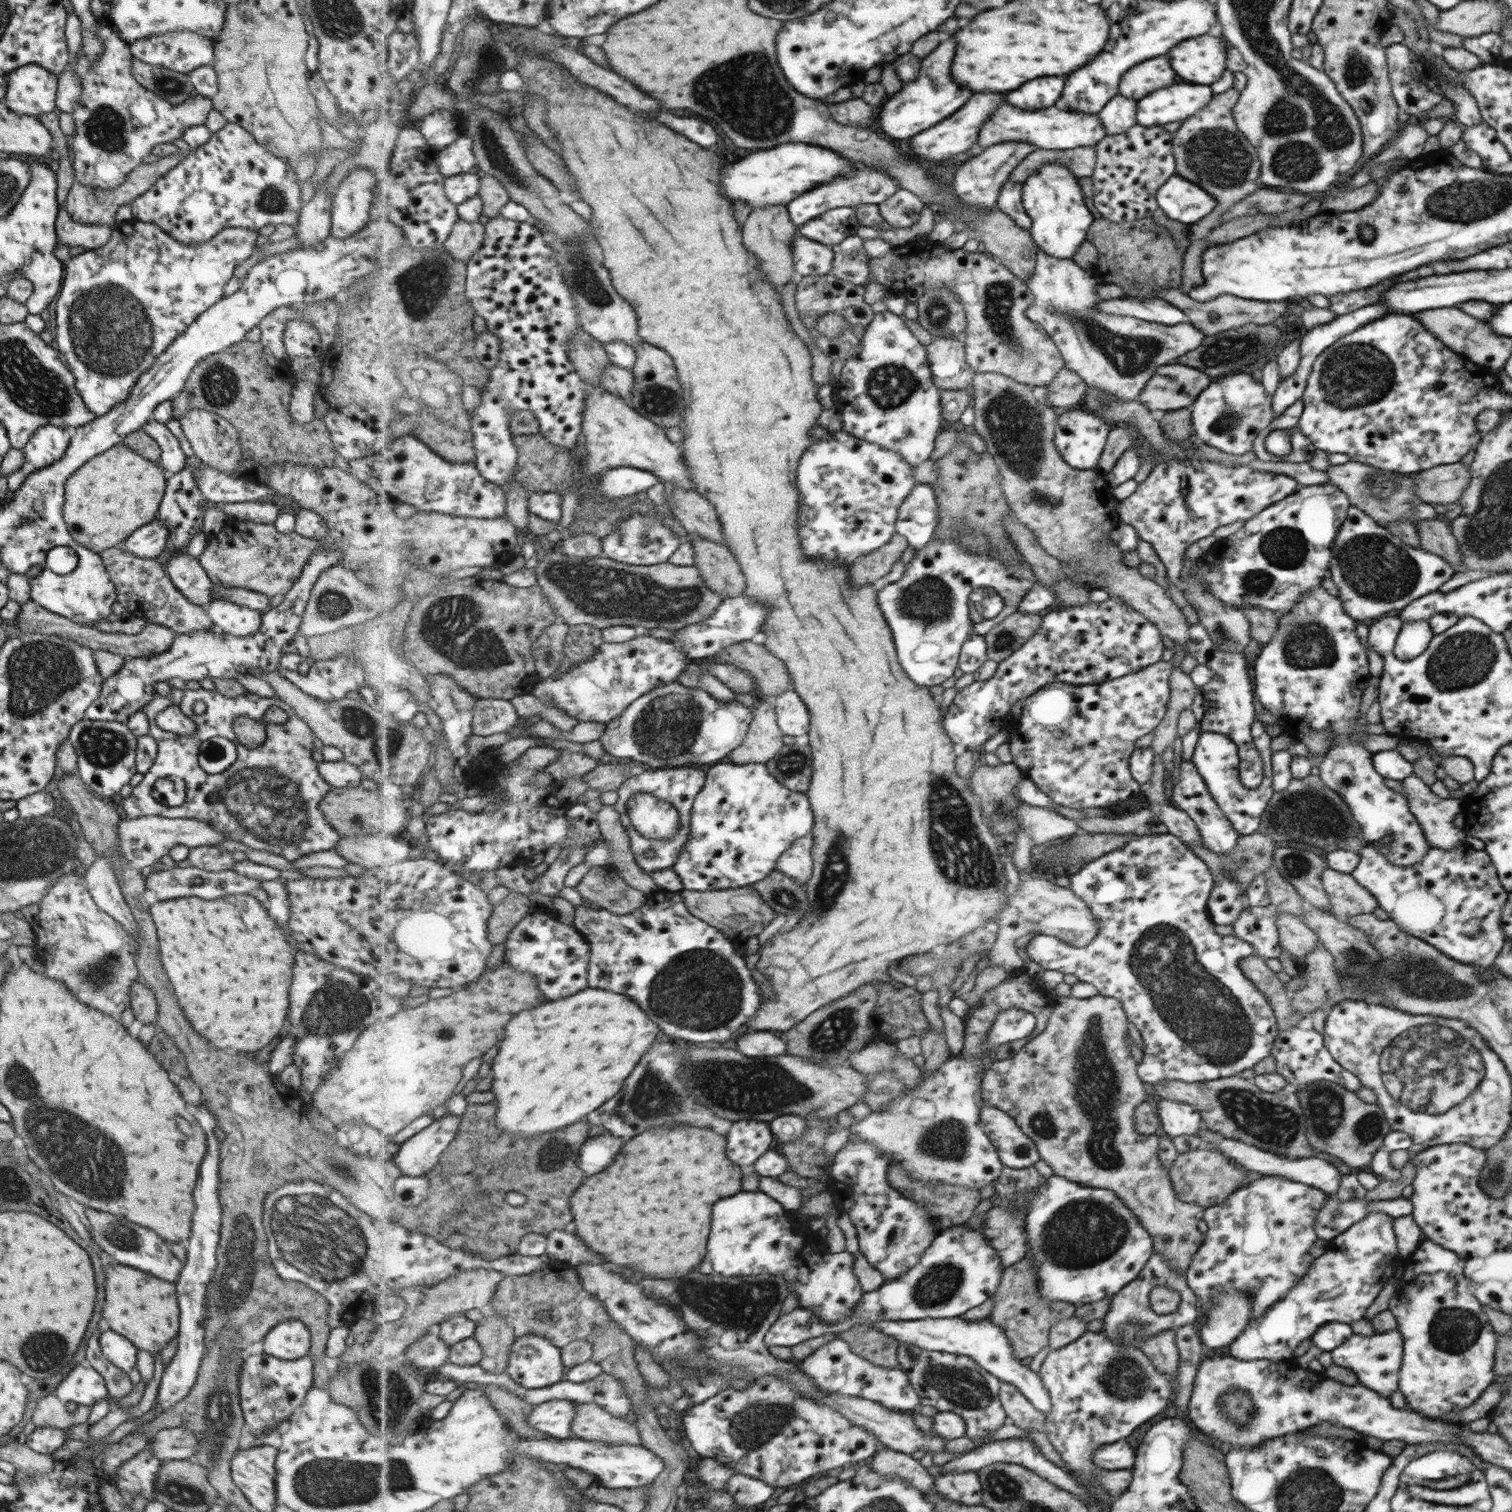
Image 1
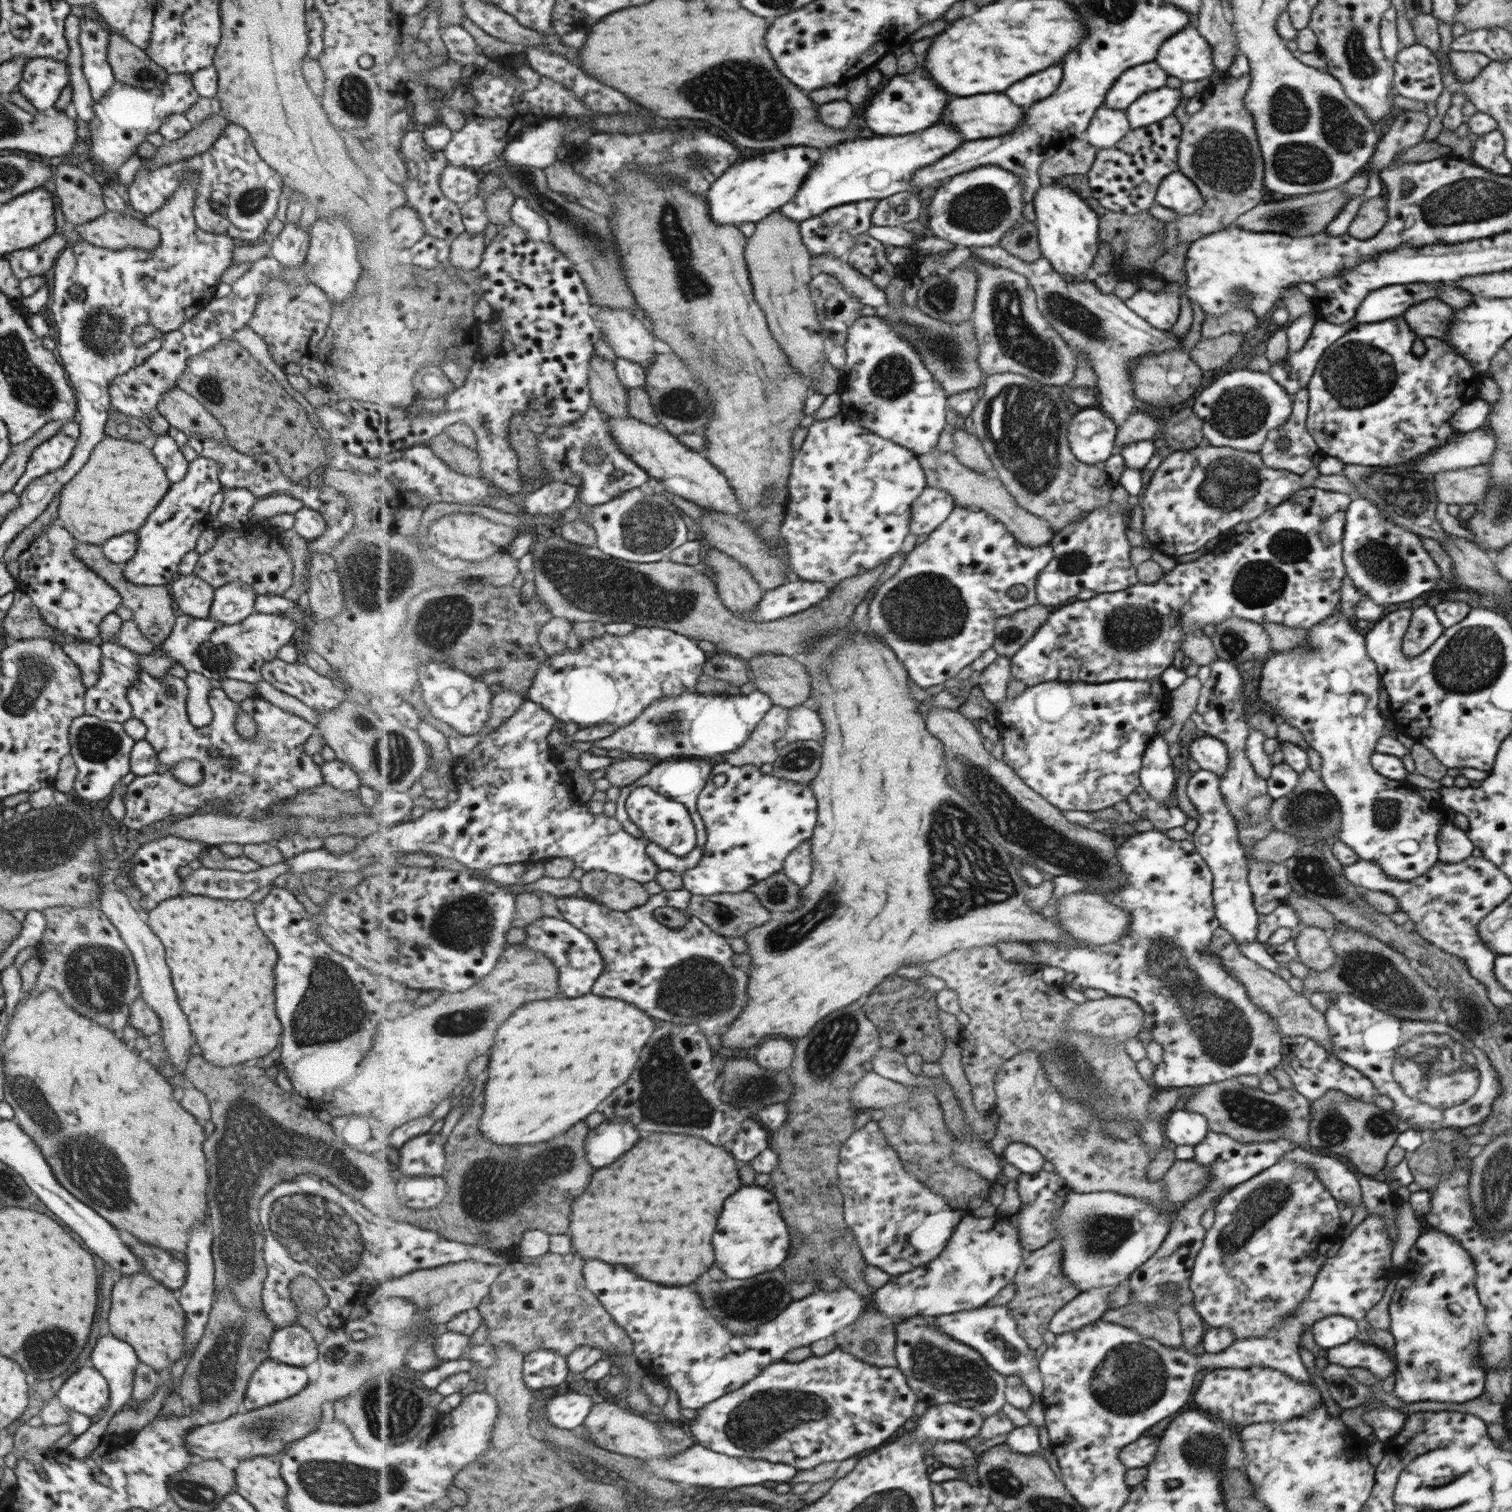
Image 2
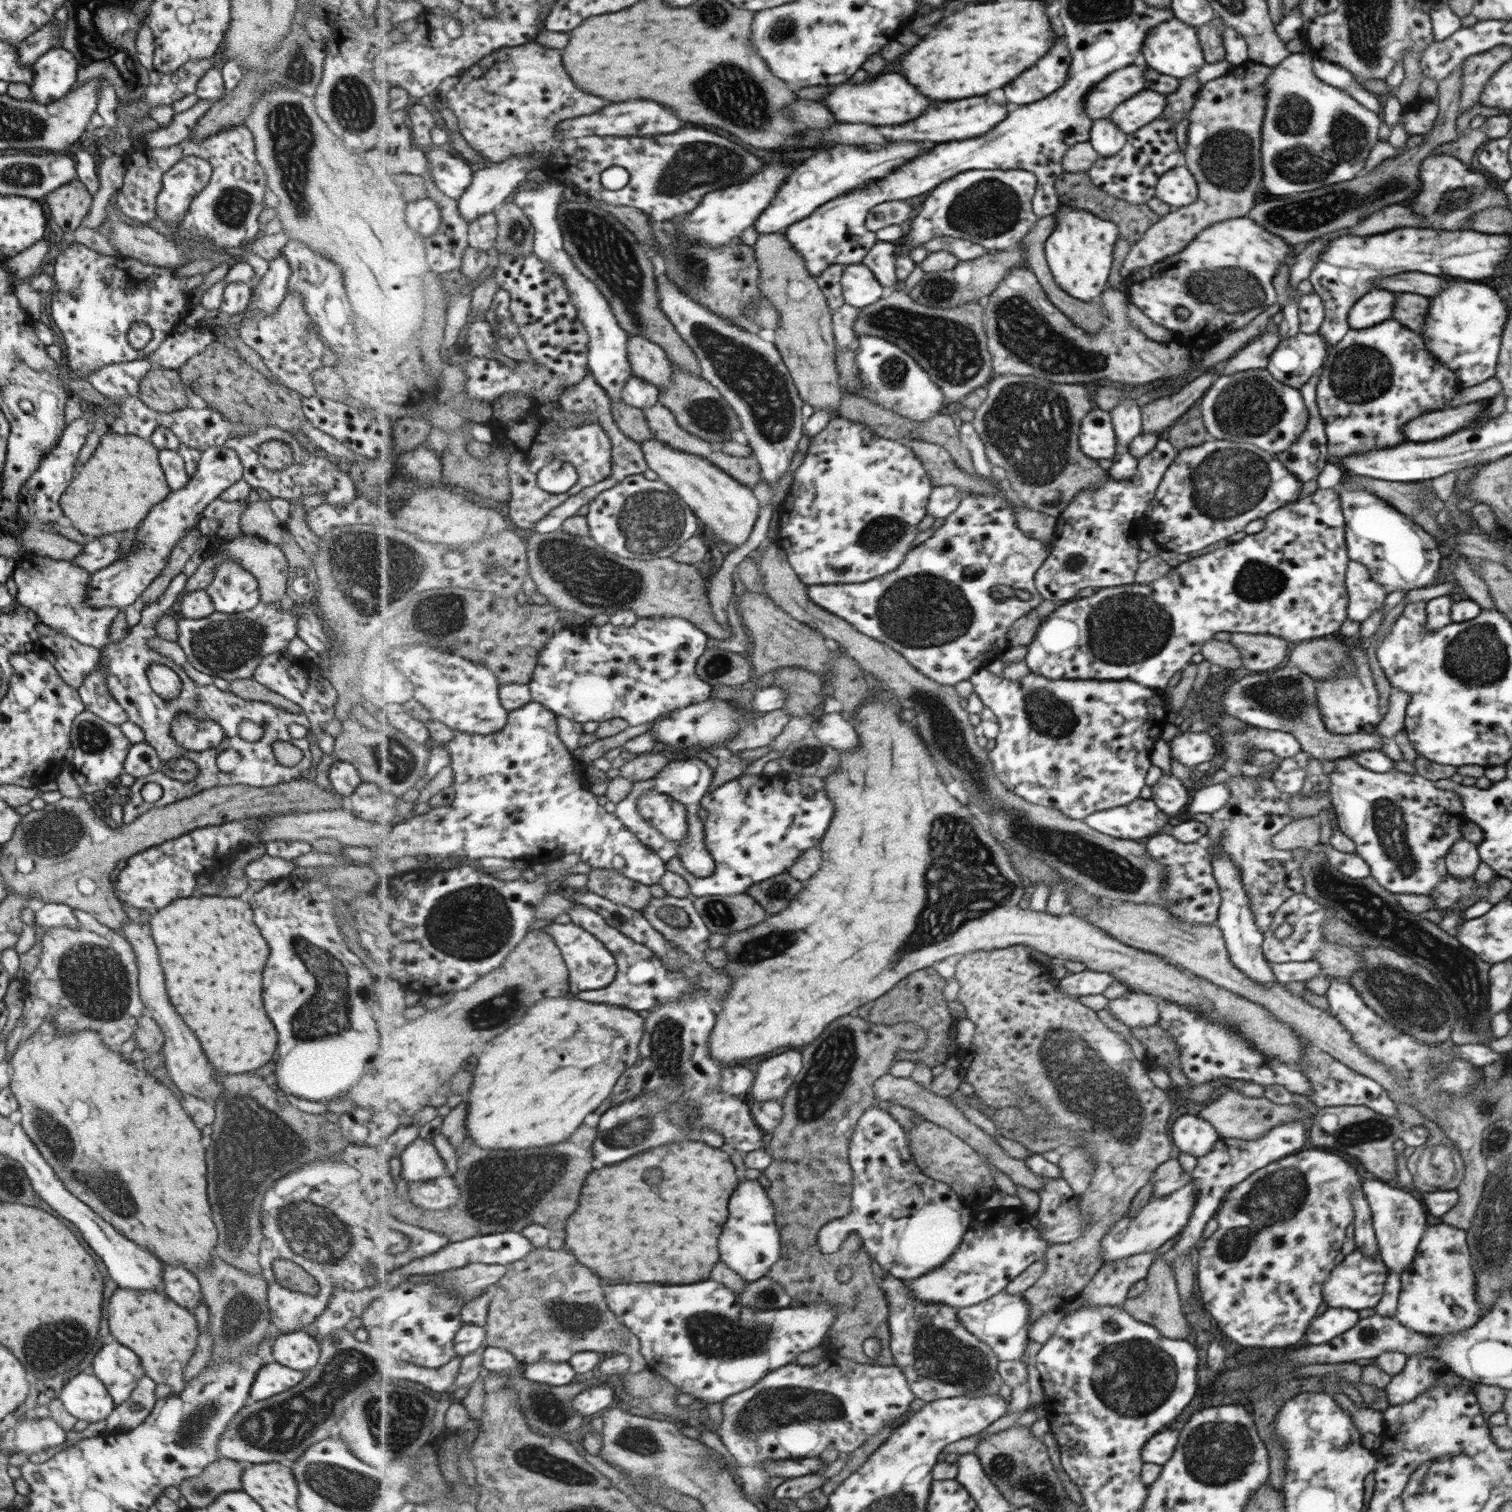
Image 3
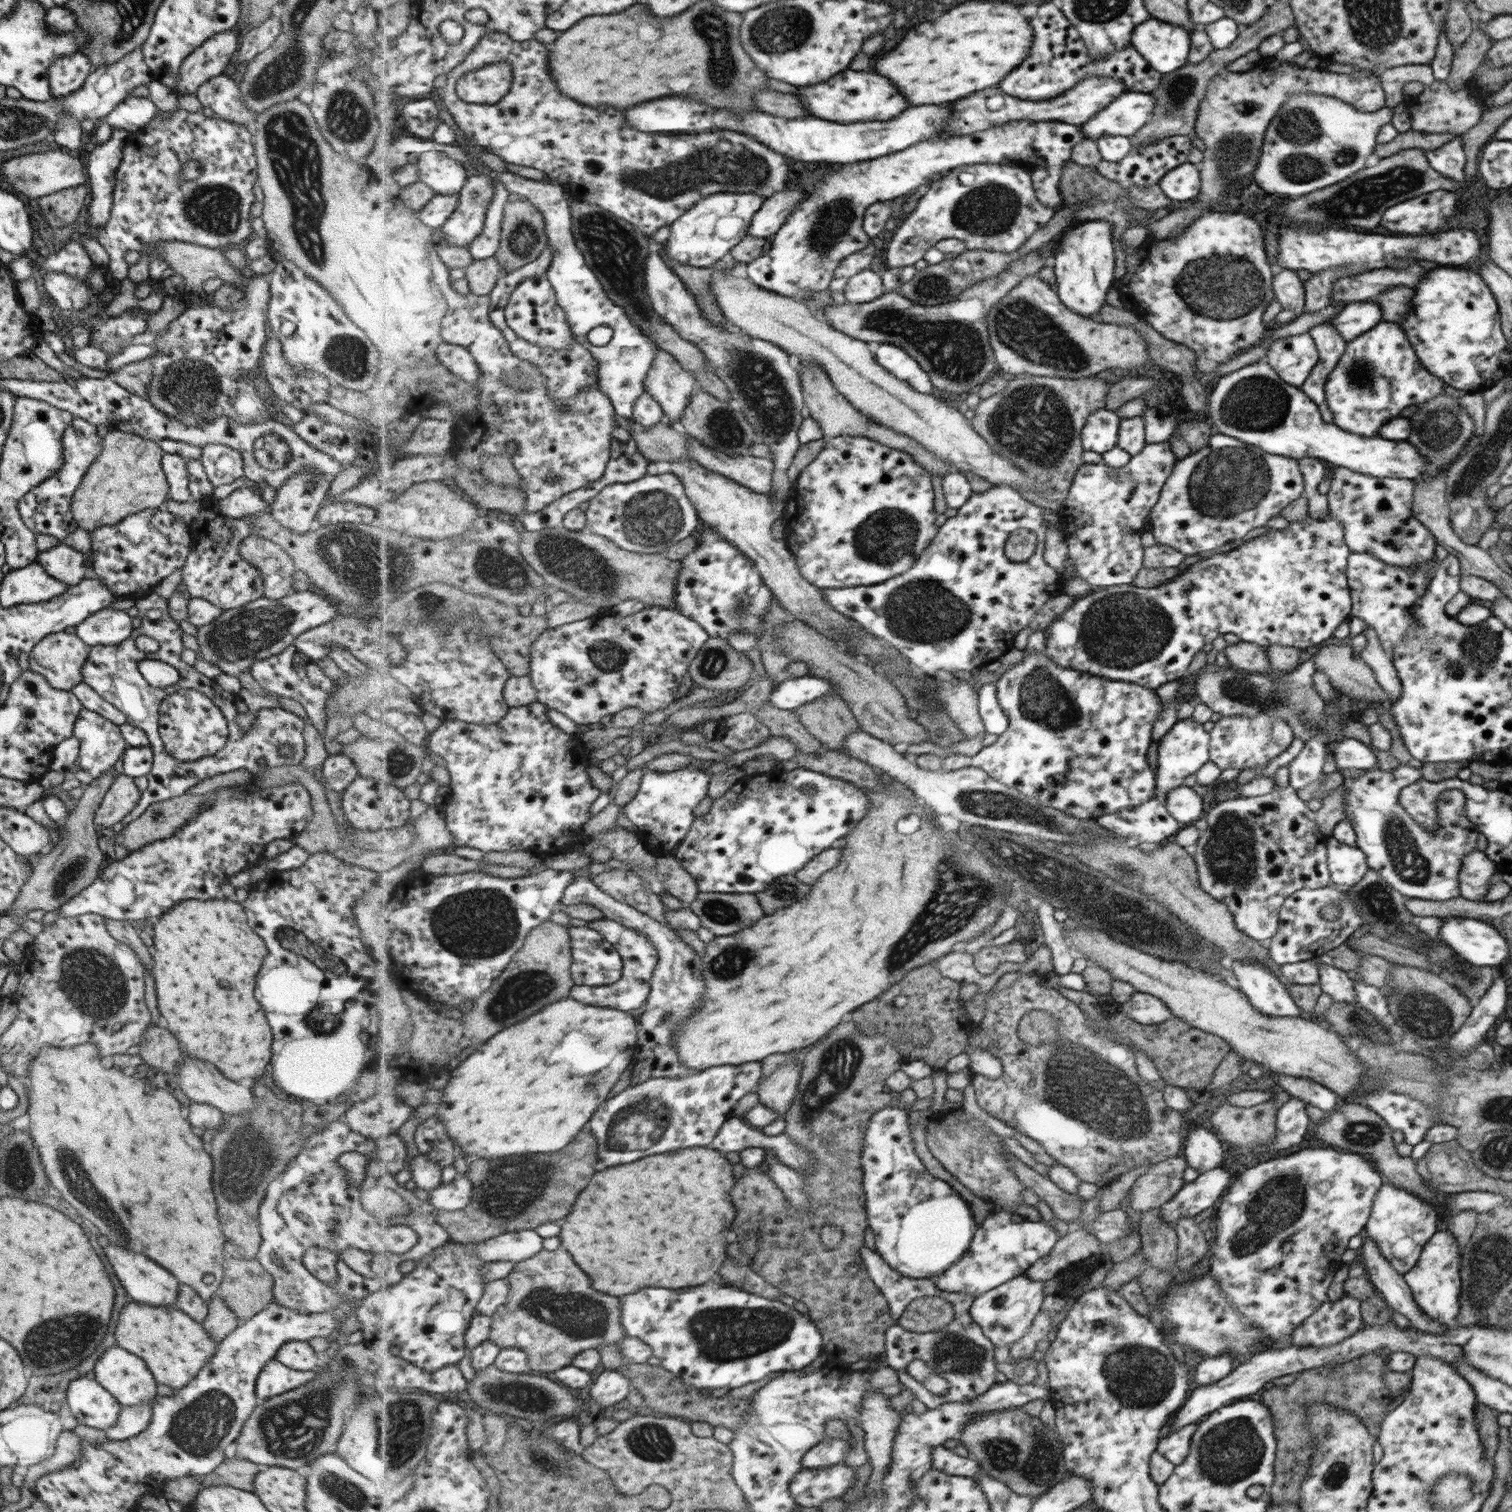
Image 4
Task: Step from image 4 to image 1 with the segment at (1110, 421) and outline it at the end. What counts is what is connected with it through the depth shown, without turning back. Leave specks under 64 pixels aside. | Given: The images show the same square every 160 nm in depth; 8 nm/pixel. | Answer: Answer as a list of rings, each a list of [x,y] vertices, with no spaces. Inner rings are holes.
[[[1061,412],[1055,421],[1055,449],[1071,468],[1093,469],[1106,446],[1111,426],[1095,414]]]

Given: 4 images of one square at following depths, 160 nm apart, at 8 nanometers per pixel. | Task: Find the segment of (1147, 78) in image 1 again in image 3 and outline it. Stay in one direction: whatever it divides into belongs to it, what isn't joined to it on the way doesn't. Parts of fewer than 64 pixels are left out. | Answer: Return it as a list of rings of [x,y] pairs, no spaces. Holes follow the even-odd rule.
[[[1141,61],[1126,66],[1126,68],[1119,69],[1115,73],[1109,74],[1103,81],[1098,82],[1087,91],[1086,98],[1083,98],[1083,108],[1087,116],[1091,120],[1107,119],[1110,113],[1116,106],[1122,105],[1127,99],[1131,99],[1133,95],[1138,94],[1143,89],[1147,88],[1146,78],[1144,72],[1146,67]]]

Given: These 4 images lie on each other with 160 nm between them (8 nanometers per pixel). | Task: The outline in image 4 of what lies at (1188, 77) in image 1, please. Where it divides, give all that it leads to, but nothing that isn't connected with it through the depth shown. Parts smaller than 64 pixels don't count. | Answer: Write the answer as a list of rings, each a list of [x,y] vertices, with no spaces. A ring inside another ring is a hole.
[[[1149,16],[1131,33],[1130,46],[1146,59],[1153,70],[1161,75],[1167,74],[1187,64],[1190,33],[1182,26],[1163,24],[1160,19]]]

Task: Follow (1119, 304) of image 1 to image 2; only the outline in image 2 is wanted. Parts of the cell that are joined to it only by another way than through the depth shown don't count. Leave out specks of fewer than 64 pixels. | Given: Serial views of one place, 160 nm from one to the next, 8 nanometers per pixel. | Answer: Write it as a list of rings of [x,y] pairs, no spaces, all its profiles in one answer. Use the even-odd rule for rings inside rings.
[[[1164,281],[1164,290],[1155,293],[1134,288],[1126,304],[1135,315],[1145,319],[1150,326],[1169,332],[1178,318],[1180,293],[1174,283]]]

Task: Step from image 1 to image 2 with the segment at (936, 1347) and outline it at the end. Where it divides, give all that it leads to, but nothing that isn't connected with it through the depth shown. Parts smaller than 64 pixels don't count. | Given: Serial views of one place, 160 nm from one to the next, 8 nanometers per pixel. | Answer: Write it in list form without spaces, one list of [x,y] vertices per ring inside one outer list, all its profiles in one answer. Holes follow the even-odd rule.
[[[1008,1305],[985,1306],[943,1315],[935,1320],[935,1327],[939,1327],[941,1333],[978,1350],[997,1372],[1006,1377],[1009,1375],[1020,1376],[1029,1387],[1034,1403],[1042,1403],[1043,1375],[1040,1371],[1040,1358],[1035,1354],[1035,1349],[1031,1348],[1025,1338],[1021,1337],[1017,1319],[1013,1317]]]

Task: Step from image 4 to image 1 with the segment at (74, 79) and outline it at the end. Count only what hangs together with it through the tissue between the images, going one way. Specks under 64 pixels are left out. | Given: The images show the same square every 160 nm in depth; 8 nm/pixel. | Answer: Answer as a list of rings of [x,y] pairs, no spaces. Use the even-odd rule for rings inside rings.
[[[36,64],[20,66],[6,73],[1,102],[17,114],[36,117],[54,109],[57,77]]]

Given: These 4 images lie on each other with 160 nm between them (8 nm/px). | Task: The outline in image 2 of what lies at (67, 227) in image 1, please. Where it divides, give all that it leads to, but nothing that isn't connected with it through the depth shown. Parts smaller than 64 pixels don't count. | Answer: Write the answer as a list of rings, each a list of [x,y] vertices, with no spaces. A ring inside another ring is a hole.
[[[106,210],[101,216],[85,224],[71,227],[79,235],[79,240],[109,250],[133,247],[152,251],[159,242],[157,229],[145,226],[142,220],[131,217],[127,212]]]

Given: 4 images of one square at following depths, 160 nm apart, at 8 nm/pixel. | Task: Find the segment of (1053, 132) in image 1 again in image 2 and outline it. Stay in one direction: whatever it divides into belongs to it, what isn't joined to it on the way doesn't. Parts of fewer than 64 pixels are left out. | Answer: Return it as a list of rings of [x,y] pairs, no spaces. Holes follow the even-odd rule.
[[[977,94],[969,98],[957,98],[951,102],[951,110],[943,114],[945,124],[959,126],[959,132],[967,141],[981,140],[983,138],[995,138],[1015,132],[1024,121],[1025,110],[1023,106],[1011,104],[1011,98],[1007,94]]]

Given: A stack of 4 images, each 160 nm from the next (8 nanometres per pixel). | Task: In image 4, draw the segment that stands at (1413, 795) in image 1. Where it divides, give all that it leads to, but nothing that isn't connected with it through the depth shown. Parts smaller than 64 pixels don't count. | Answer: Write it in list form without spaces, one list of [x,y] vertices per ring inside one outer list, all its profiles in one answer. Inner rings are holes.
[[[1467,852],[1461,858],[1457,873],[1460,896],[1467,900],[1484,902],[1481,899],[1490,887],[1488,880],[1495,870],[1496,866],[1483,852]]]

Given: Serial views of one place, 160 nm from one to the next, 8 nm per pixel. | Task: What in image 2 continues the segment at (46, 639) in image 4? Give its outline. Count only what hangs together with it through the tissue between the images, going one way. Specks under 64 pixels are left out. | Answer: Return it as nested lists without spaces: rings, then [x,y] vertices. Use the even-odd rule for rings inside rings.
[[[55,640],[62,651],[78,666],[81,680],[86,688],[93,686],[100,675],[99,641]]]

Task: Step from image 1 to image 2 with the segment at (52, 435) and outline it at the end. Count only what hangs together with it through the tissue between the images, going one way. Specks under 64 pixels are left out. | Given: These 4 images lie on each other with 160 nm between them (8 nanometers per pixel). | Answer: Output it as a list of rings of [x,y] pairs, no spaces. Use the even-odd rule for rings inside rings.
[[[77,421],[63,422],[51,438],[33,448],[23,474],[17,479],[11,491],[18,496],[28,482],[62,467],[71,456],[78,437]]]

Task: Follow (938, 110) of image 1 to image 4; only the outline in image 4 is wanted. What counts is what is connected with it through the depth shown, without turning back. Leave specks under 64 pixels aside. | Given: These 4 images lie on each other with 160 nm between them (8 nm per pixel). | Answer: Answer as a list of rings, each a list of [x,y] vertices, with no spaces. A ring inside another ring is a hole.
[[[853,72],[839,74],[831,78],[831,82],[823,82],[819,86],[799,86],[799,98],[809,108],[815,118],[827,118],[831,122],[869,122],[869,120],[891,120],[909,108],[907,98],[899,92],[899,88],[885,76],[875,72]]]

